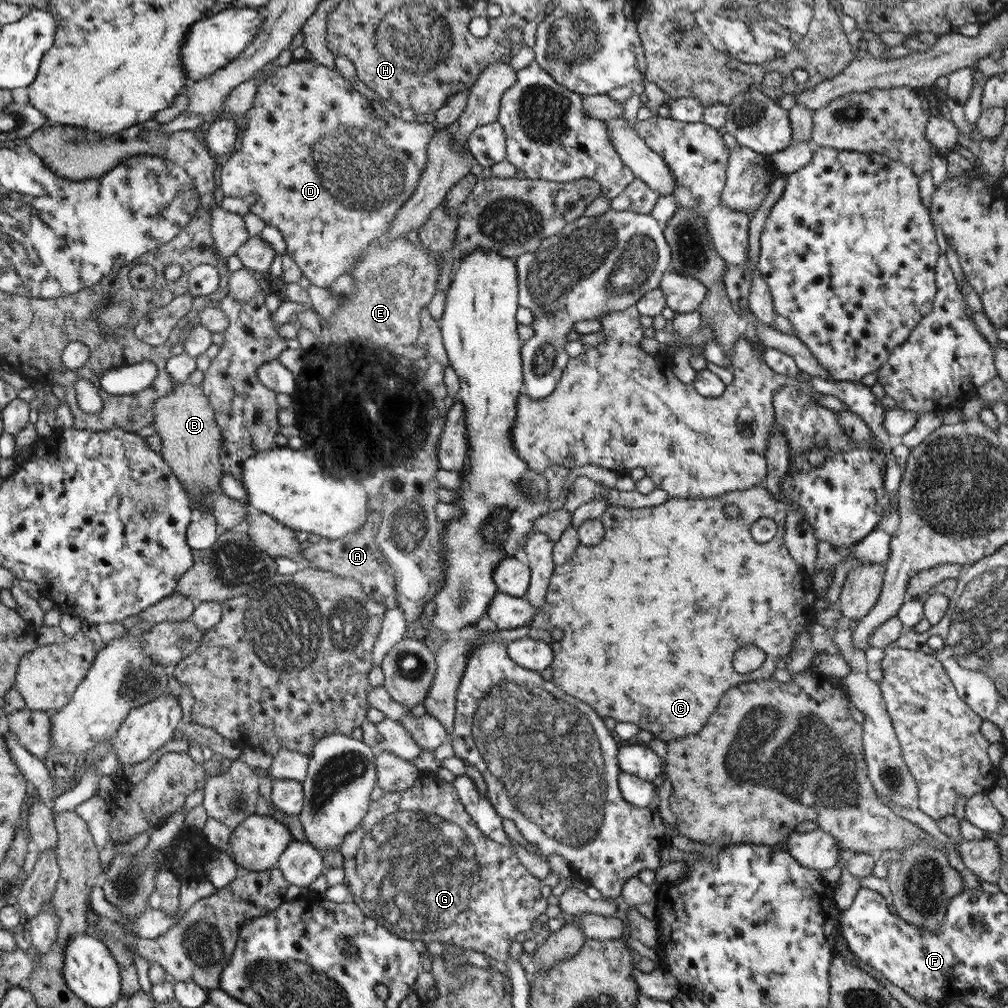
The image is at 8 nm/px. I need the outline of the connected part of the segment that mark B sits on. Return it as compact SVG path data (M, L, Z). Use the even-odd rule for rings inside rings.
M189 383L175 384L173 391L153 404L153 425L162 441L161 455L170 465L172 472L190 493L195 509L206 512L204 496L208 492L224 493L220 487L220 477L224 474L223 463L219 459L223 444L222 430L215 420L215 412L203 388Z

